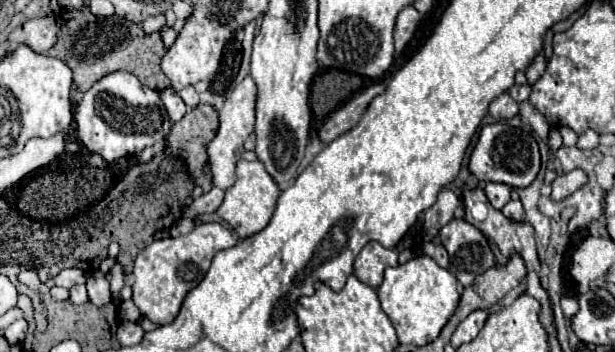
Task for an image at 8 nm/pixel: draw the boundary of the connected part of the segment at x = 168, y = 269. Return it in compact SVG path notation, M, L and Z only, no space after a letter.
M209 222L199 224L193 232L185 236L167 236L153 240L147 248L143 248L135 258L135 284L133 284L133 302L141 310L145 318L155 324L171 324L179 314L181 302L189 290L193 290L207 274L213 256L219 250L231 248L239 242L237 234L223 224Z

